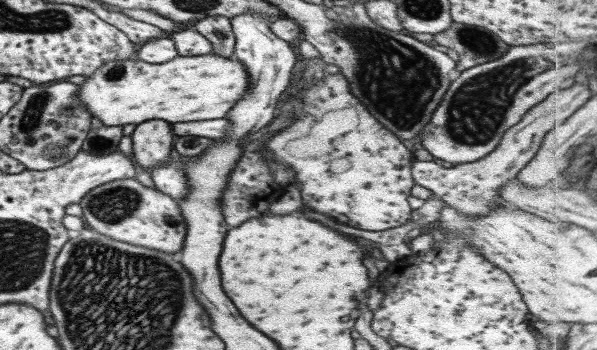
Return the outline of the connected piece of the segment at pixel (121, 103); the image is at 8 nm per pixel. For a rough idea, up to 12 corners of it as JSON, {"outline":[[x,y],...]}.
{"outline":[[215,54],[110,61],[78,86],[105,126],[226,118],[250,79]]}

